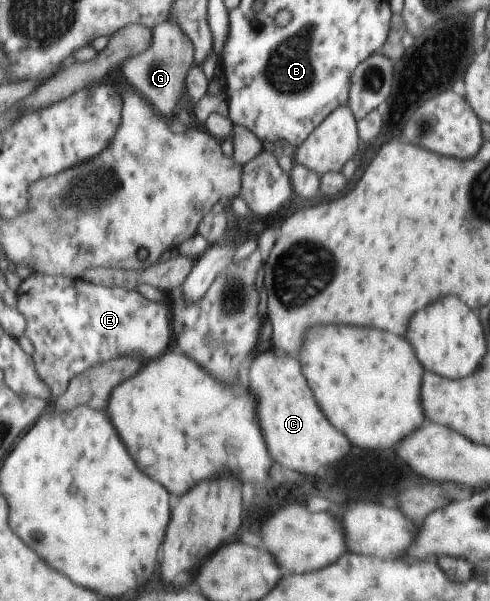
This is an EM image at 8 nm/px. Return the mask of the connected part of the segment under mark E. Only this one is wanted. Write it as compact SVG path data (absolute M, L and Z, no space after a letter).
M35 272L21 281L17 293L17 308L28 320L26 335L34 346L35 368L53 396L66 394L71 380L92 367L124 355L138 356L147 363L172 345L172 310L167 295L166 300L155 302L127 285L108 288L81 278Z

